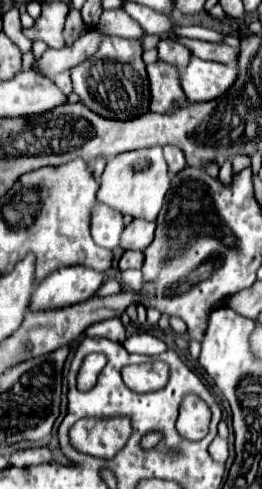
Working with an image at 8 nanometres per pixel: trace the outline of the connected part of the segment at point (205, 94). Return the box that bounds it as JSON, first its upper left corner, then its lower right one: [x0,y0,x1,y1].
[181,58,237,102]

